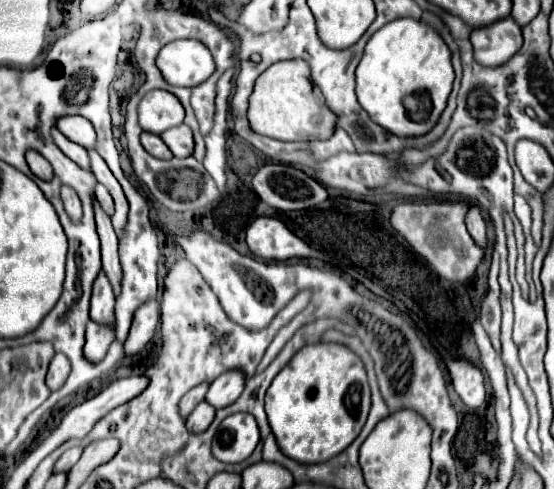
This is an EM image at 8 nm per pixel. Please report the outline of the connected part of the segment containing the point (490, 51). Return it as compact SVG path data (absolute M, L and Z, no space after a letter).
M507 16L499 22L493 22L491 26L475 28L471 32L471 44L479 64L501 66L521 48L523 36L517 22Z

